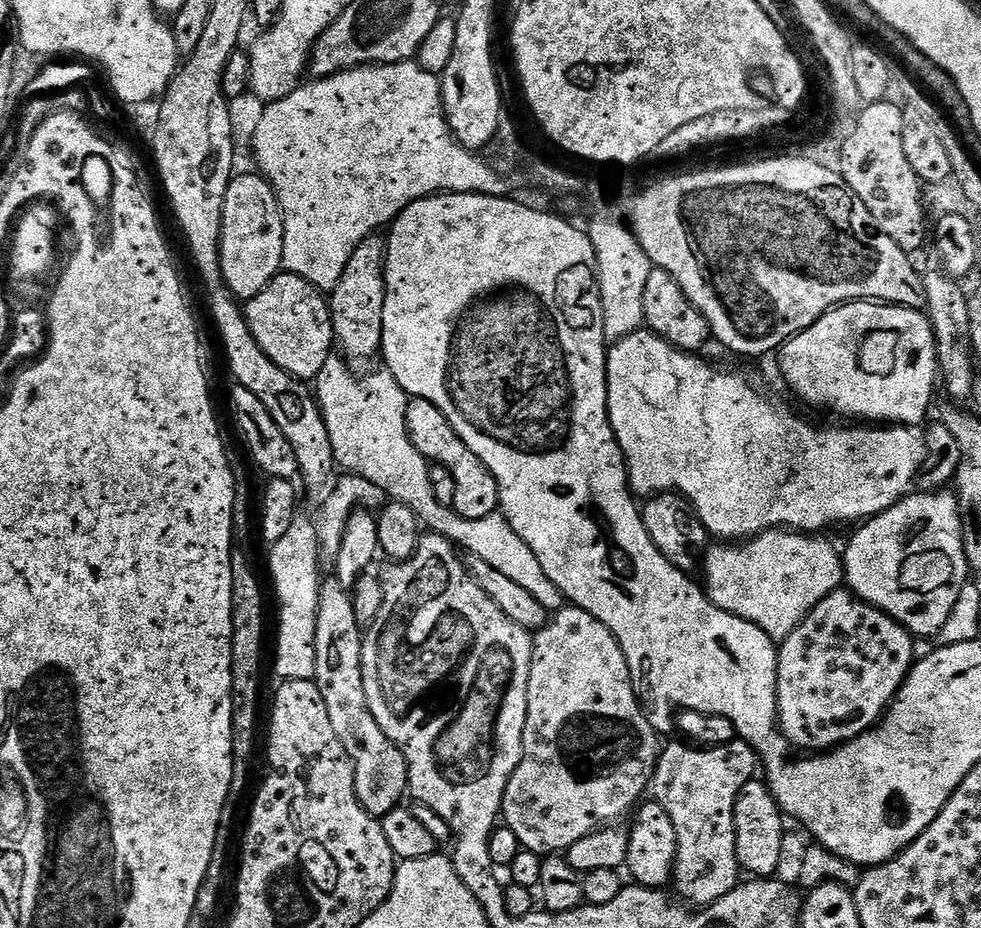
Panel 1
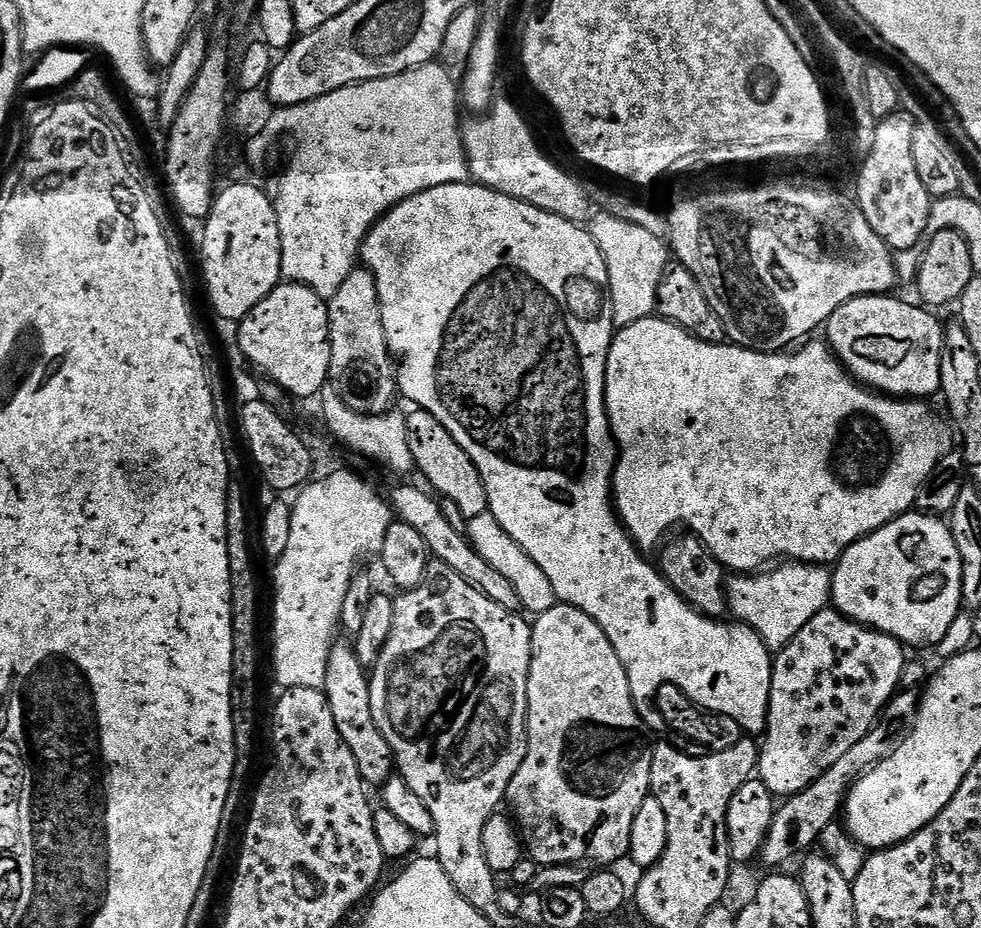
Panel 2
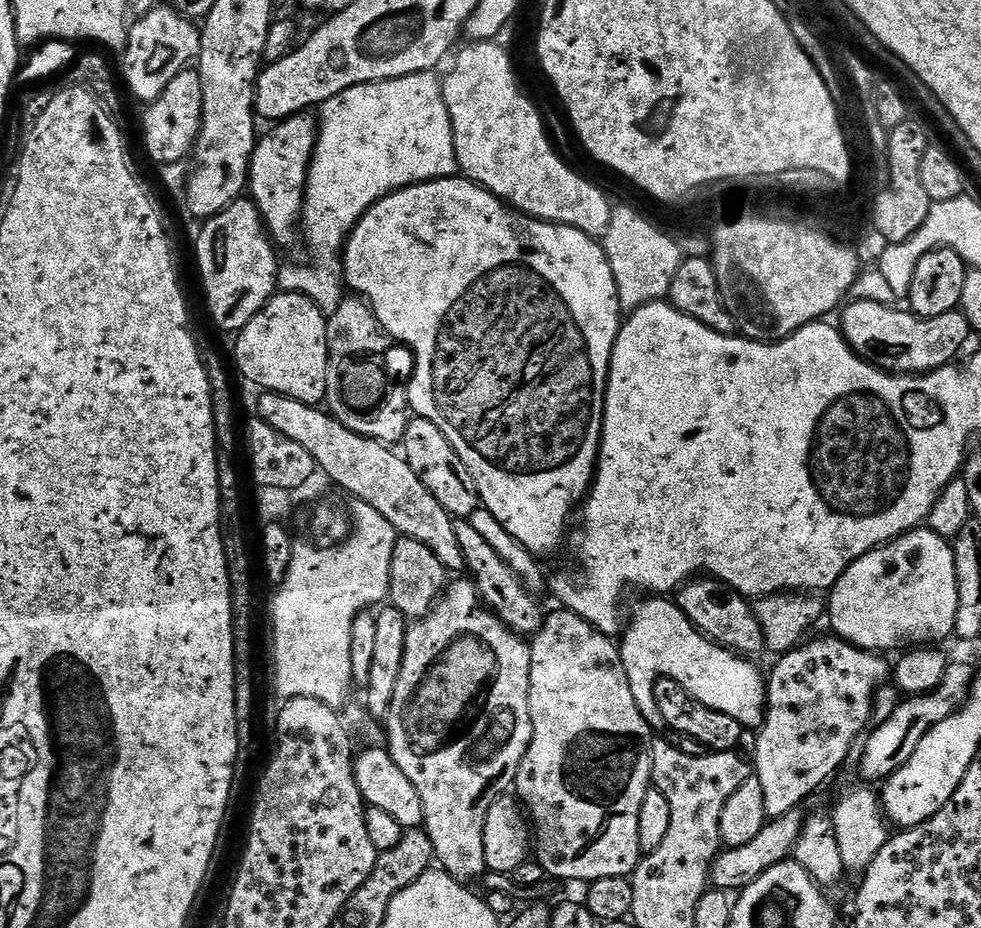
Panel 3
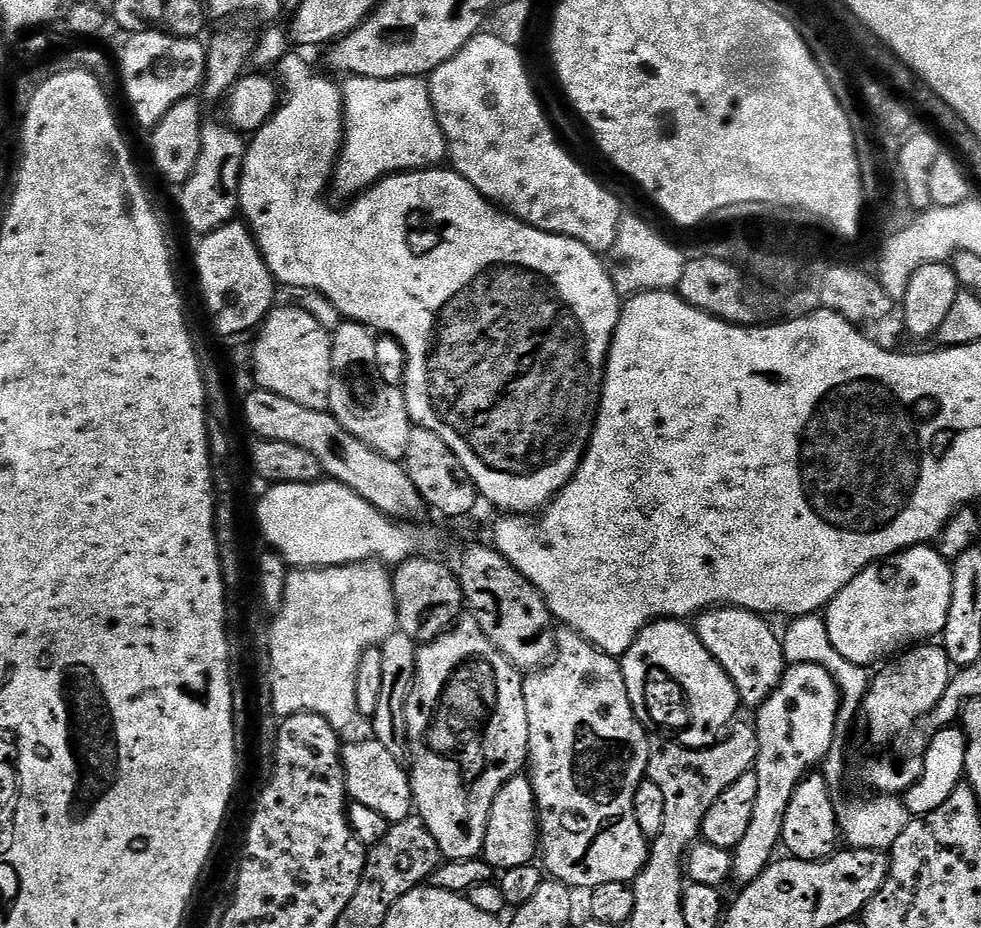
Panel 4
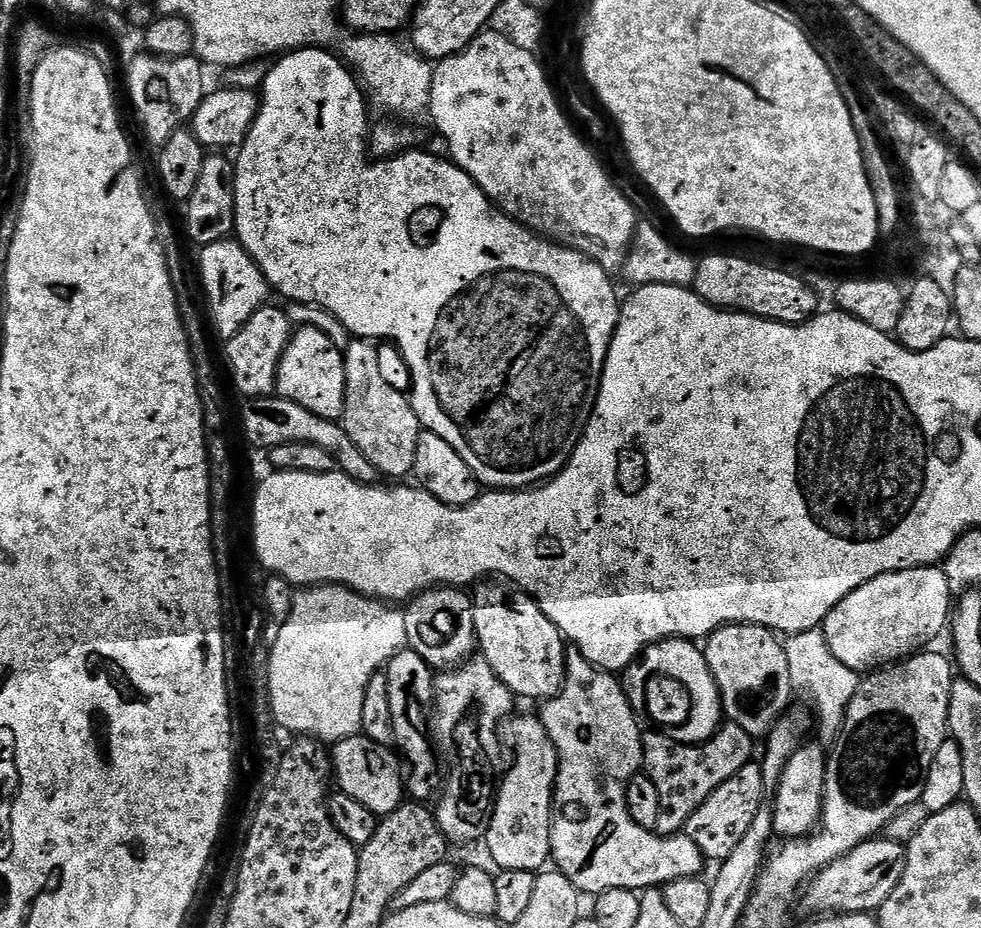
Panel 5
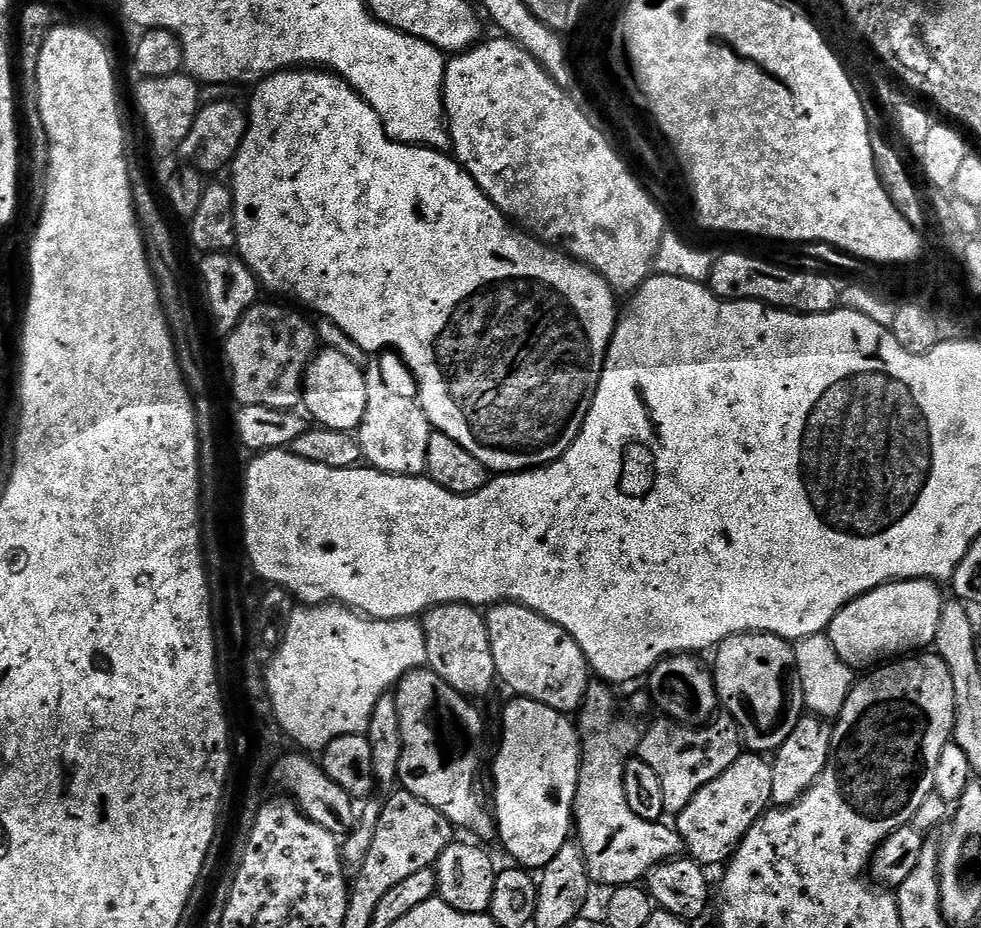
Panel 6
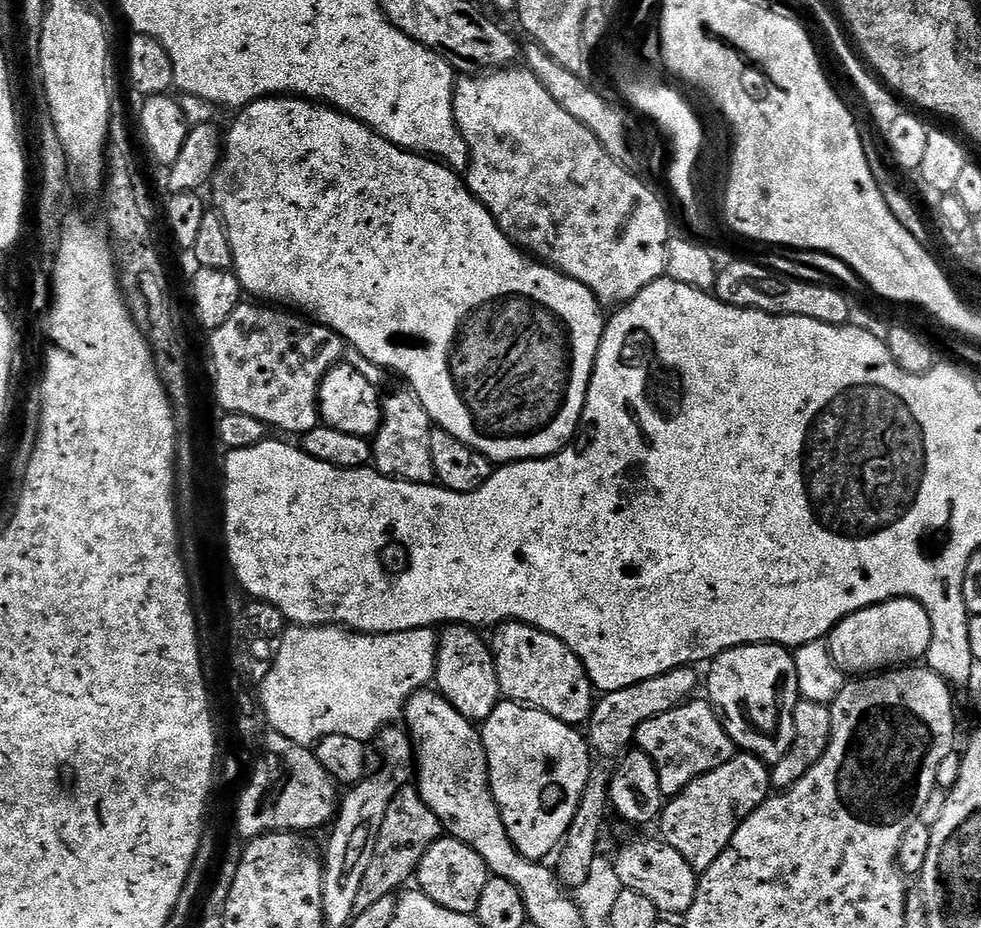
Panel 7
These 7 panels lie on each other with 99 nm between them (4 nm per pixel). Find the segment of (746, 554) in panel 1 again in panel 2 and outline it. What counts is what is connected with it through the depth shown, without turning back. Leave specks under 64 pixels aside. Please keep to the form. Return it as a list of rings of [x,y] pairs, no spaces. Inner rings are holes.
[[[784,562],[781,565],[781,568],[773,567],[755,574],[733,575],[726,584],[728,612],[736,615],[733,617],[739,623],[753,628],[773,654],[781,652],[794,634],[798,634],[798,630],[814,618],[814,614],[829,607],[832,598],[832,572],[825,565],[799,562]]]

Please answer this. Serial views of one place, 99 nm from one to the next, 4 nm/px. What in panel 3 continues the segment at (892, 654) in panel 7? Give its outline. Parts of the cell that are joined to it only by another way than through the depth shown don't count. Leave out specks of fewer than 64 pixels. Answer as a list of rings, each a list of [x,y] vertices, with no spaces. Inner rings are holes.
[[[927,526],[913,528],[889,544],[862,554],[826,596],[826,620],[832,623],[831,631],[846,643],[877,654],[889,654],[895,648],[935,645],[940,642],[936,640],[944,640],[955,633],[957,614],[958,582],[953,545]]]

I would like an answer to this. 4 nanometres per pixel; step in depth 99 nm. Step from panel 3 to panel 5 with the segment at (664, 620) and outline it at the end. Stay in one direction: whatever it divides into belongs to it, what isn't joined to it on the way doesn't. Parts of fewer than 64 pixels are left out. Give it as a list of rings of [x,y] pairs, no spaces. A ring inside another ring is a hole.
[[[681,638],[679,640],[660,640],[656,644],[649,644],[644,649],[642,659],[633,664],[626,672],[628,700],[638,714],[647,713],[646,686],[648,676],[652,673],[660,673],[677,679],[683,686],[686,686],[692,699],[692,712],[689,720],[671,729],[672,737],[680,744],[702,744],[705,740],[709,740],[722,723],[724,704],[720,701],[718,682],[714,682],[714,674],[710,674],[710,666],[704,657],[703,647],[699,643]]]

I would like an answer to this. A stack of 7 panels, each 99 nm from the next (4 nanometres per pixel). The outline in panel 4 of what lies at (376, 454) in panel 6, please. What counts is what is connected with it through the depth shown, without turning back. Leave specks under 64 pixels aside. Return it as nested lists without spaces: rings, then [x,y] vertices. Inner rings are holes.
[[[342,322],[331,333],[332,337],[332,385],[329,409],[336,421],[354,438],[366,442],[378,454],[391,460],[403,461],[406,442],[414,427],[408,413],[406,398],[399,387],[384,381],[380,364],[376,361],[376,340],[373,329],[365,324]]]

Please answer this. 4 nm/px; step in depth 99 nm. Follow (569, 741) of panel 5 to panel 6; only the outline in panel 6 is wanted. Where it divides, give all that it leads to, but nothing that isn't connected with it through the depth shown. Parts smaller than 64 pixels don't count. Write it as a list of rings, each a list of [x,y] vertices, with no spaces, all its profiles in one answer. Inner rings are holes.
[[[604,682],[589,683],[584,703],[578,712],[578,731],[582,737],[582,755],[580,757],[580,781],[576,791],[574,809],[574,836],[578,841],[588,879],[593,885],[608,884],[609,889],[619,888],[622,884],[640,884],[647,877],[651,868],[656,868],[666,860],[677,859],[684,852],[682,838],[676,833],[675,827],[664,825],[664,822],[638,818],[634,810],[630,810],[630,802],[626,802],[624,789],[624,765],[626,755],[616,745],[616,736],[612,727],[616,724],[616,700],[612,697],[613,689]]]

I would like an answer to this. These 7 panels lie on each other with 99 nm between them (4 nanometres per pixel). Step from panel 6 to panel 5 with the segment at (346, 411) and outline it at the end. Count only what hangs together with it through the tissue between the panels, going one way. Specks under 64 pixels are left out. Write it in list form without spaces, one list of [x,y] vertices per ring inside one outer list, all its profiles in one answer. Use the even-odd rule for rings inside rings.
[[[300,326],[280,359],[276,375],[276,392],[284,400],[294,402],[318,418],[339,421],[346,402],[346,372],[344,354],[320,329]]]

